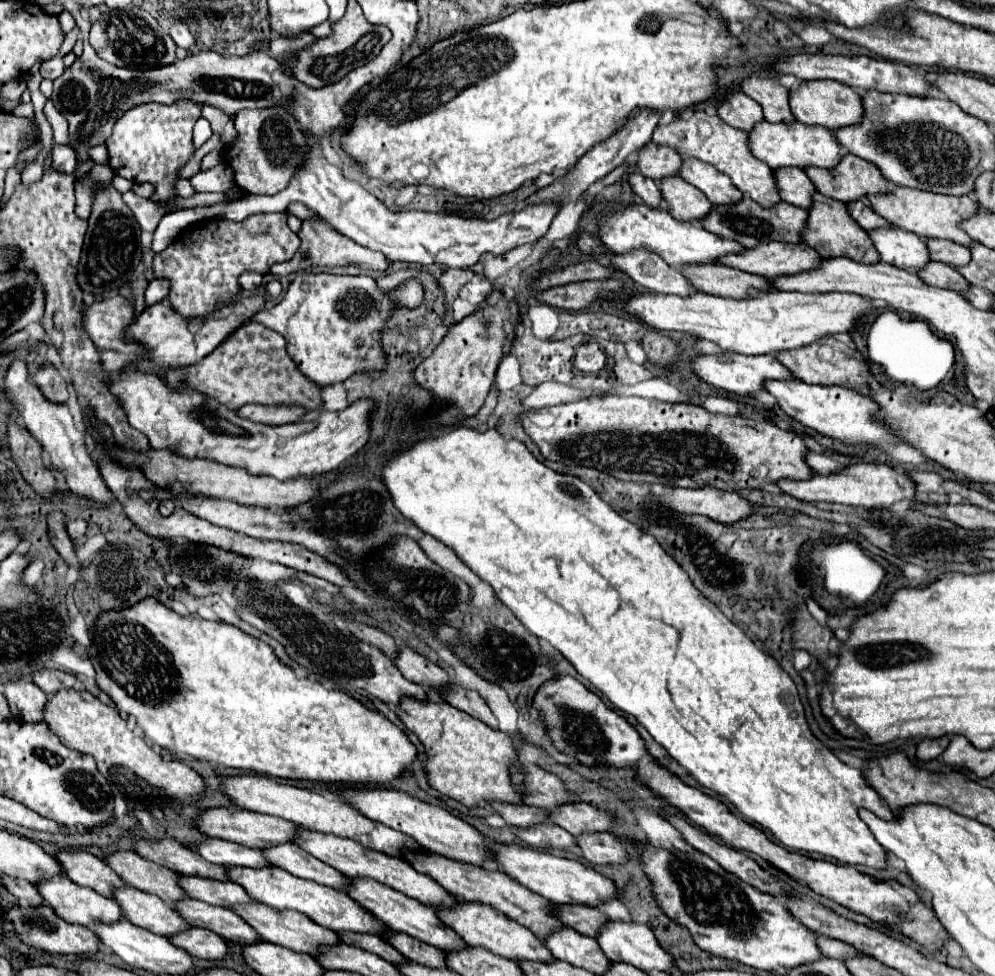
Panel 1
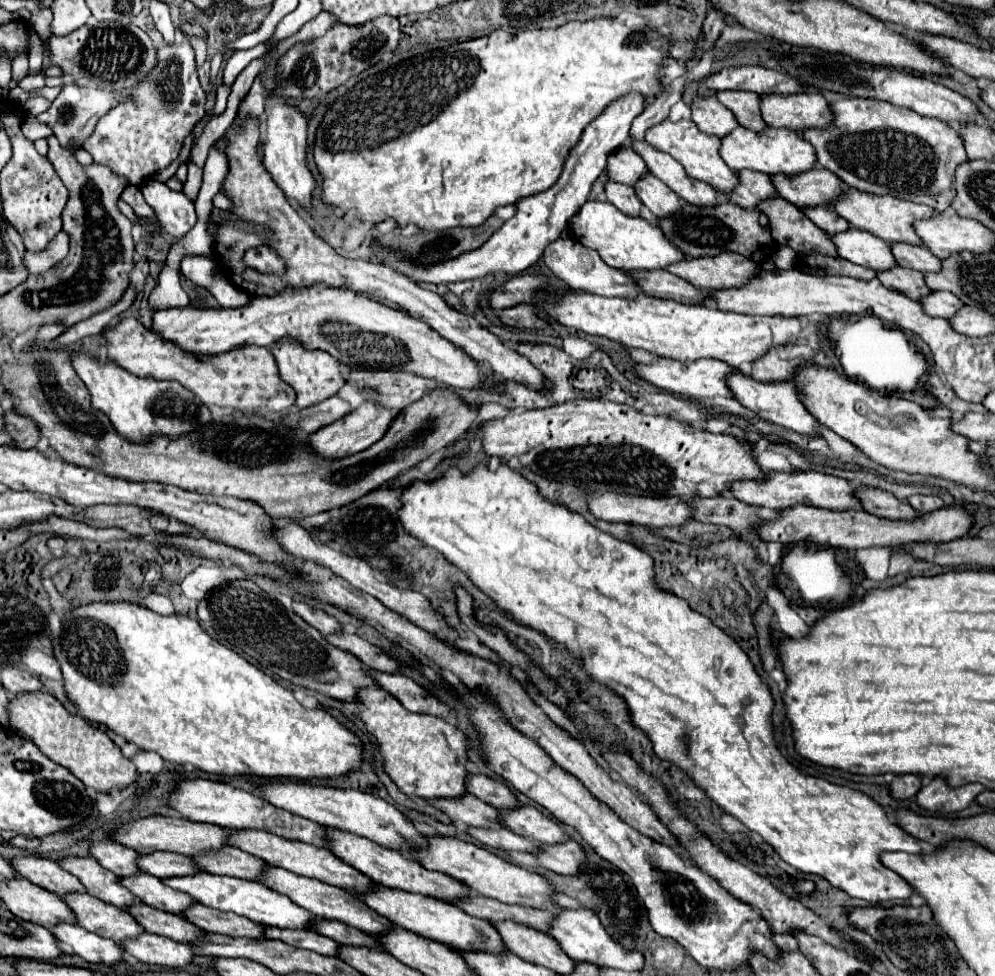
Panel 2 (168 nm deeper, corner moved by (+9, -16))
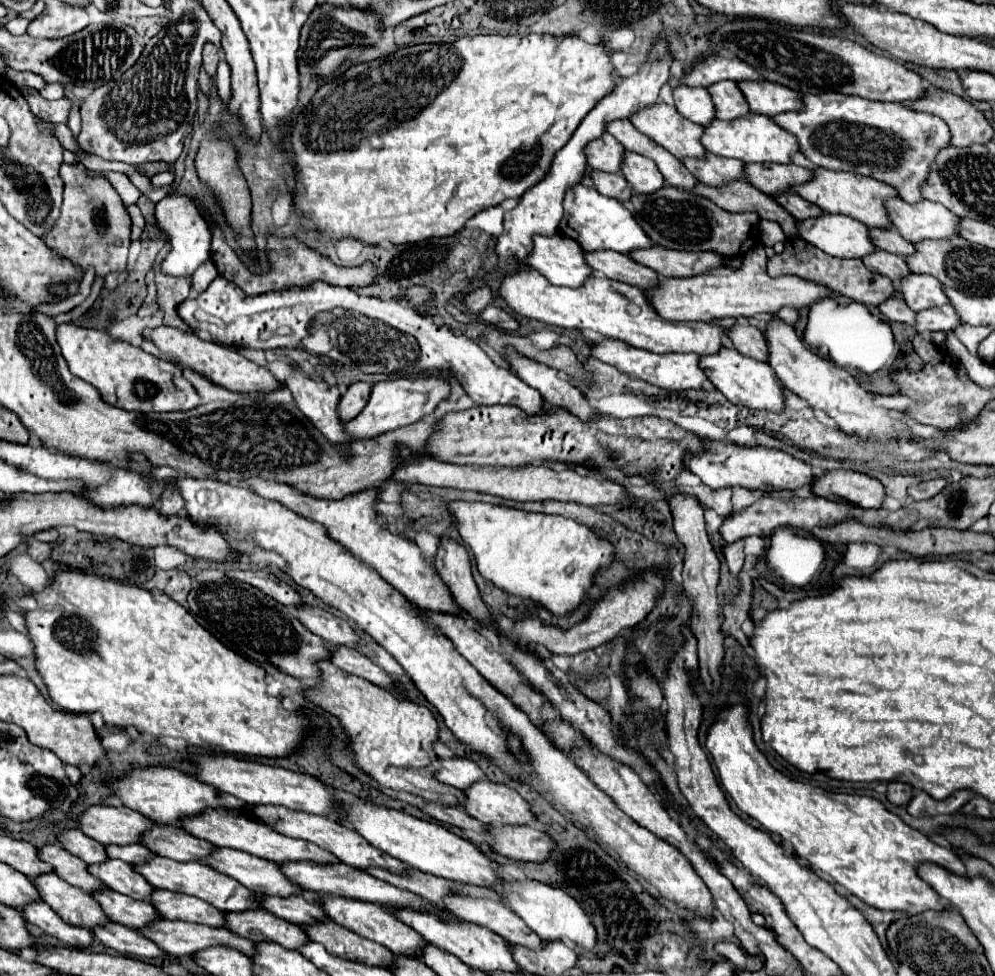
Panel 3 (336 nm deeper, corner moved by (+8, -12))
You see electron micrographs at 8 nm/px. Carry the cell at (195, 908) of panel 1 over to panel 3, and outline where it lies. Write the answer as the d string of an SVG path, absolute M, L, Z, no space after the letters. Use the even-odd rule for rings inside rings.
M100 888L90 892L90 896L100 904L102 912L118 924L124 924L128 928L142 928L154 920L158 920L158 912L148 904L134 900L130 896L122 896L110 888Z

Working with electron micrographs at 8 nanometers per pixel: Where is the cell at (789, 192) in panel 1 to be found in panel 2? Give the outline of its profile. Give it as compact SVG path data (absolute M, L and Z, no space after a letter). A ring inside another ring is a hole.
M739 172L739 186L729 194L729 200L745 210L759 210L759 204L777 198L777 190L767 174Z

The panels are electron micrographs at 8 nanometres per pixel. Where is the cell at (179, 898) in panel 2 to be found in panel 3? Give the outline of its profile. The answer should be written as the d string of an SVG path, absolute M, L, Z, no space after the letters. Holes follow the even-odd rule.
M106 860L100 864L90 864L88 868L92 876L96 876L102 884L106 884L106 888L126 894L134 900L148 900L150 892L154 892L154 888L150 888L146 880L142 880L132 870L132 866L122 860L110 860L110 862Z

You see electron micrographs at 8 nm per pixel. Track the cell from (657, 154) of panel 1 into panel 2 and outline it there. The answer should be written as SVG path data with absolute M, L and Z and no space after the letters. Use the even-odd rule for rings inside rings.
M621 146L617 152L609 156L607 174L613 182L635 186L641 180L641 176L647 174L647 166L645 160L633 148Z

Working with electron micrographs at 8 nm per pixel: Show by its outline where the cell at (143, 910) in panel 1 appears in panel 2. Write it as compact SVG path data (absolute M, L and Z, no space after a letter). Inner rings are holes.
M69 894L65 902L75 912L79 926L83 926L89 932L97 932L99 936L111 938L113 942L139 938L145 932L141 924L125 908L101 902L95 896Z

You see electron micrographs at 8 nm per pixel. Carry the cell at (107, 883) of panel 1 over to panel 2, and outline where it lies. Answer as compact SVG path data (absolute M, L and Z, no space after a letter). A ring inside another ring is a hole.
M25 856L25 858L15 858L11 864L17 868L19 876L57 894L59 898L65 898L71 892L77 892L77 894L87 892L85 886L73 874L63 870L53 860L39 858L39 856Z

